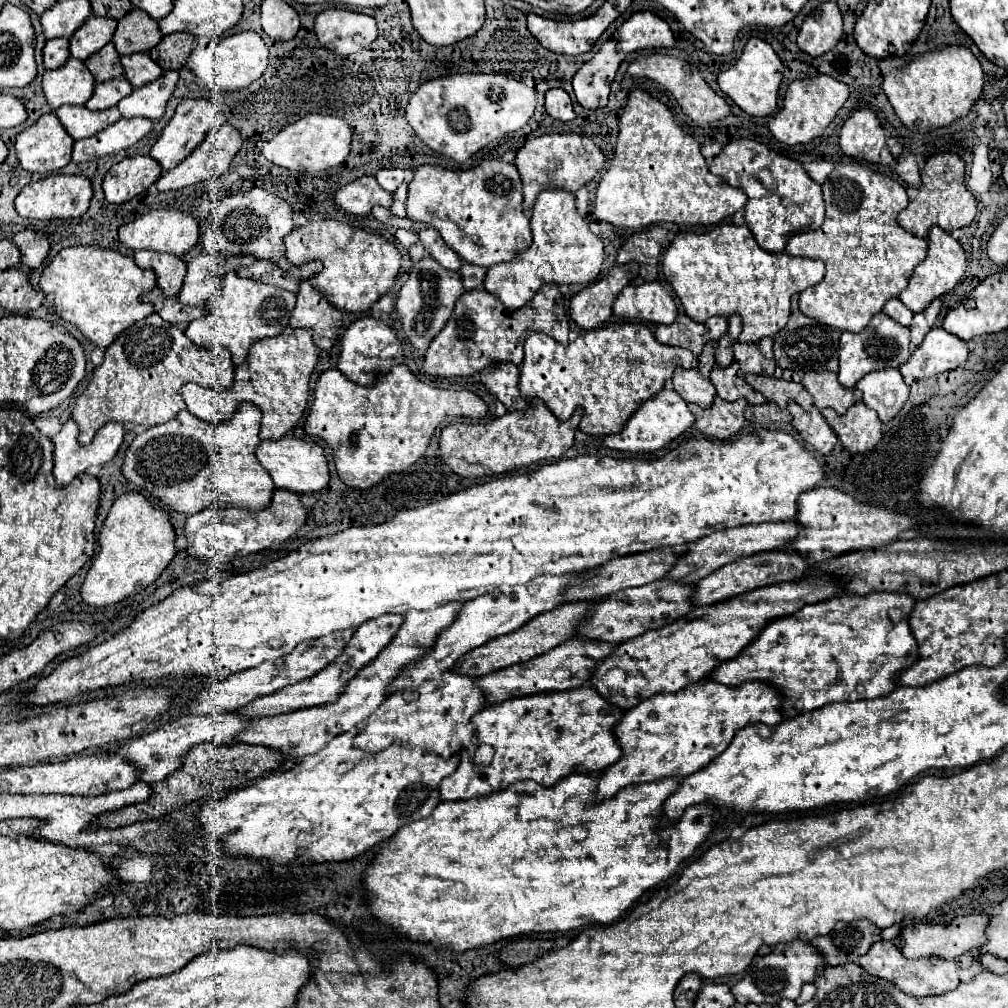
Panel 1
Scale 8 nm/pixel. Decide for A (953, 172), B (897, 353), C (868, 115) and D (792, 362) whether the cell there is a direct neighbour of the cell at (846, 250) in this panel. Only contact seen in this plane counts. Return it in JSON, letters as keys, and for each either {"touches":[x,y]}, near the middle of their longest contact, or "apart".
{"A":{"touches":[904,228]},"B":{"touches":[865,327]},"C":{"touches":[857,159]},"D":{"touches":[819,321]}}

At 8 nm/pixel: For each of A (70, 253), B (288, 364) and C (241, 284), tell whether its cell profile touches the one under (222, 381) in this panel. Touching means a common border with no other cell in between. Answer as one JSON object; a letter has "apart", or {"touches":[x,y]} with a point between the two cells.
{"A":{"touches":[129,327]},"B":{"touches":[205,385]},"C":{"touches":[210,346]}}

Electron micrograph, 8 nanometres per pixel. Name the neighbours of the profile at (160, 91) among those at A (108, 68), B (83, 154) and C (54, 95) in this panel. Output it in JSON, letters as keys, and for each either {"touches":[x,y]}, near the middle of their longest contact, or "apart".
{"A":"apart","B":{"touches":[138,116]},"C":"apart"}

